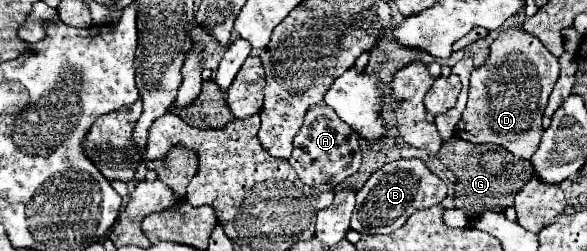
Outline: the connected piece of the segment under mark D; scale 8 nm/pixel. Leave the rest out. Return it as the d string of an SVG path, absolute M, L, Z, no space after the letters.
M506 29L502 31L496 41L490 45L490 55L484 65L476 67L470 77L470 95L468 95L468 105L466 111L460 119L460 123L454 127L454 135L458 139L470 141L470 143L496 143L510 153L530 159L534 151L540 145L542 137L542 115L548 103L548 97L552 93L554 83L558 81L560 75L560 65L558 59L540 45L540 39L528 35L522 29Z

